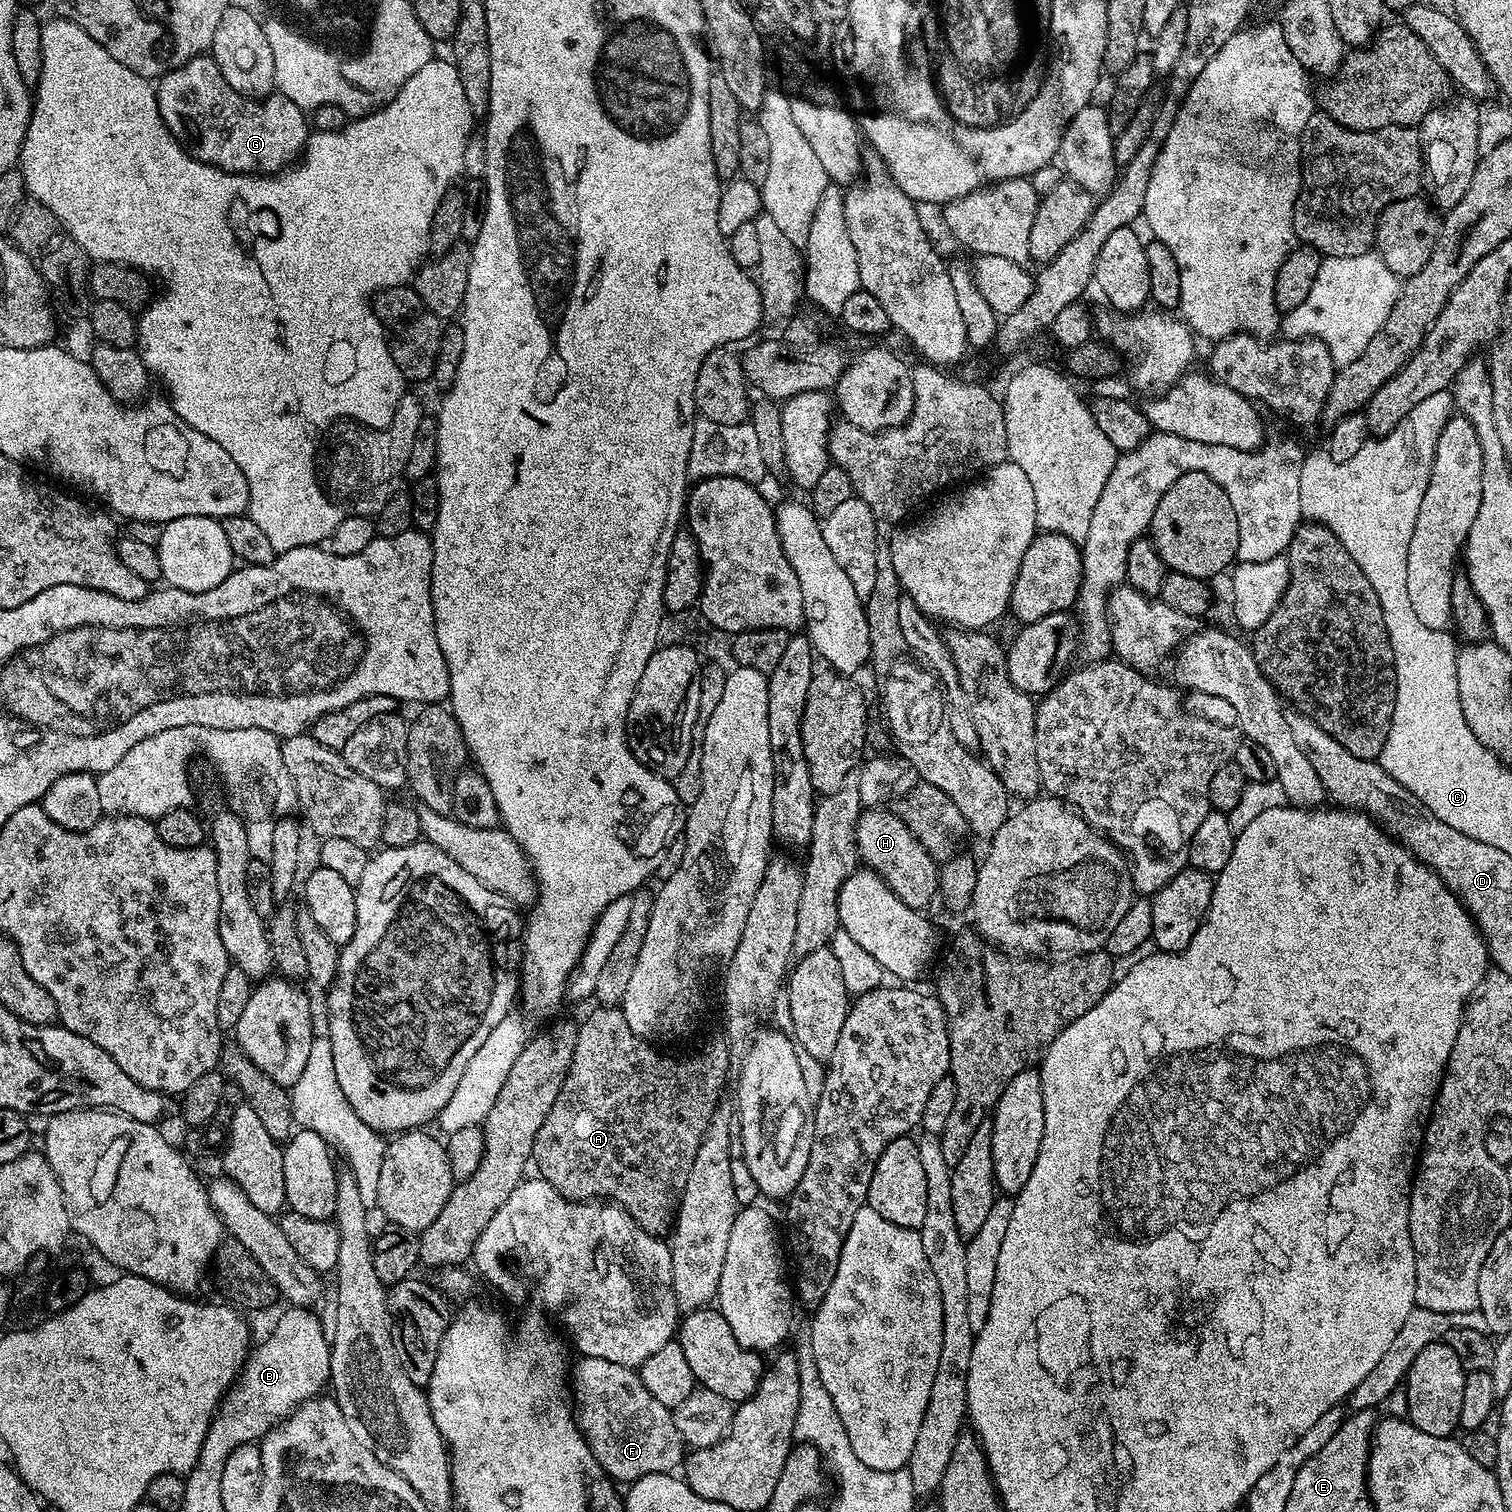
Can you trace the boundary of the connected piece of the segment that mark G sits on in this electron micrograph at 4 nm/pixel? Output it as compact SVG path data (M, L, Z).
M211 55L196 56L190 62L170 70L159 77L155 85L158 110L162 114L162 122L170 130L175 140L179 140L194 159L224 172L242 172L270 176L279 174L299 161L304 145L310 135L310 120L305 109L299 108L290 98L273 94L263 98L253 98L238 94L226 78L222 78L222 70Z

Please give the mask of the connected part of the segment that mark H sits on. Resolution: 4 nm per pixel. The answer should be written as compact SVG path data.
M880 808L861 811L856 819L856 854L859 863L869 872L877 872L884 879L886 886L890 886L892 893L899 900L904 900L906 906L917 910L928 910L932 899L938 896L938 864L914 836L910 829L900 820L895 811L883 812Z

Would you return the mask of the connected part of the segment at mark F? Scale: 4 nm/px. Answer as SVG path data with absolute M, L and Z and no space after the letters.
M580 1356L577 1361L570 1372L570 1388L576 1391L574 1412L594 1458L609 1477L631 1482L646 1474L679 1469L686 1445L678 1434L673 1409L662 1406L646 1390L639 1371L606 1362L606 1358Z

